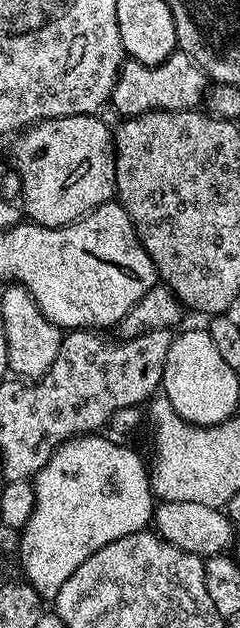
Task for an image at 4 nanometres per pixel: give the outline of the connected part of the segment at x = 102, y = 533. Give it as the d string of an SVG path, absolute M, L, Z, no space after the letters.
M102 434L76 436L66 440L52 454L52 458L33 477L34 509L28 522L20 529L17 559L22 559L25 583L31 584L43 601L53 602L60 586L76 574L76 570L96 550L124 538L128 534L143 531L154 519L156 497L150 488L150 473L147 461L141 460L125 443L111 440Z

